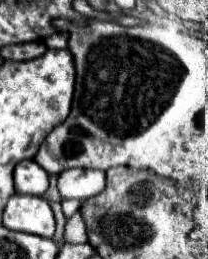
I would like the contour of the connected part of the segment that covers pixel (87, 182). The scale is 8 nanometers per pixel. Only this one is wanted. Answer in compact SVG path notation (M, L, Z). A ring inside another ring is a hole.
M71 168L61 172L57 186L59 186L61 198L77 198L83 202L103 192L105 172L91 170L91 168Z

